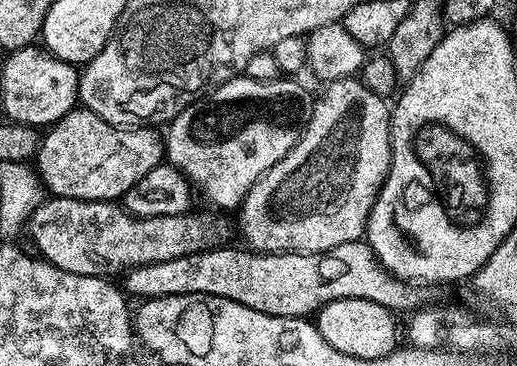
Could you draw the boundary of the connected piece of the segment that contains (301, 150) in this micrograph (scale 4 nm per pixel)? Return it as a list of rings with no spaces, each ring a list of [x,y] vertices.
[[[349,78],[346,80],[334,80],[327,85],[328,88],[321,94],[312,106],[312,117],[308,119],[308,124],[304,127],[304,133],[300,135],[300,140],[286,154],[286,158],[282,158],[274,166],[270,166],[270,170],[266,170],[266,174],[262,178],[258,178],[258,182],[248,191],[244,198],[243,204],[238,209],[240,215],[240,228],[244,231],[243,243],[249,249],[258,252],[297,252],[298,254],[318,254],[326,250],[334,250],[334,246],[342,246],[346,242],[354,242],[361,239],[368,231],[368,219],[370,218],[370,210],[374,206],[374,202],[378,198],[380,188],[384,184],[386,174],[390,170],[390,130],[392,129],[392,113],[390,104],[387,99],[378,94],[374,94],[374,90],[370,90],[359,78]]]

